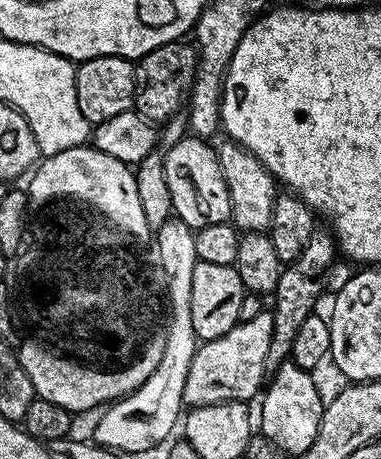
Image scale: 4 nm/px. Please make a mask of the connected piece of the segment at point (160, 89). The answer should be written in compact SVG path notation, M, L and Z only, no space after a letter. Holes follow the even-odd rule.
M174 42L151 50L135 64L135 94L133 108L147 121L168 121L182 111L198 65L198 51L192 43ZM188 43L188 44L185 44Z

